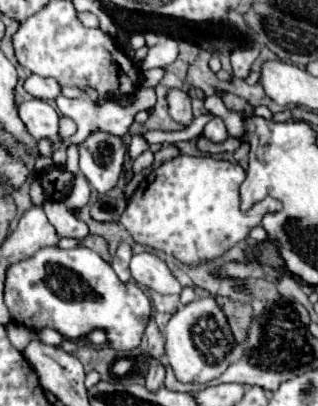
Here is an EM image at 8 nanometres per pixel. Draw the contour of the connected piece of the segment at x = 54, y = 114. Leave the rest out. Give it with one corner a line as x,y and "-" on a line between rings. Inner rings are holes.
42,99
24,101
18,107
20,107
20,119
26,123
32,137
50,139
52,149
58,151
62,145
60,127
58,127
58,121
60,121
58,111
48,101
42,101

